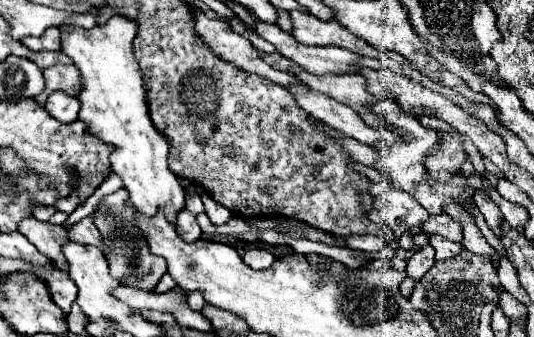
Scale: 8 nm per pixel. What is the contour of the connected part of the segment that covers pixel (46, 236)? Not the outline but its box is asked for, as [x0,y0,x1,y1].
[18,218,70,274]

